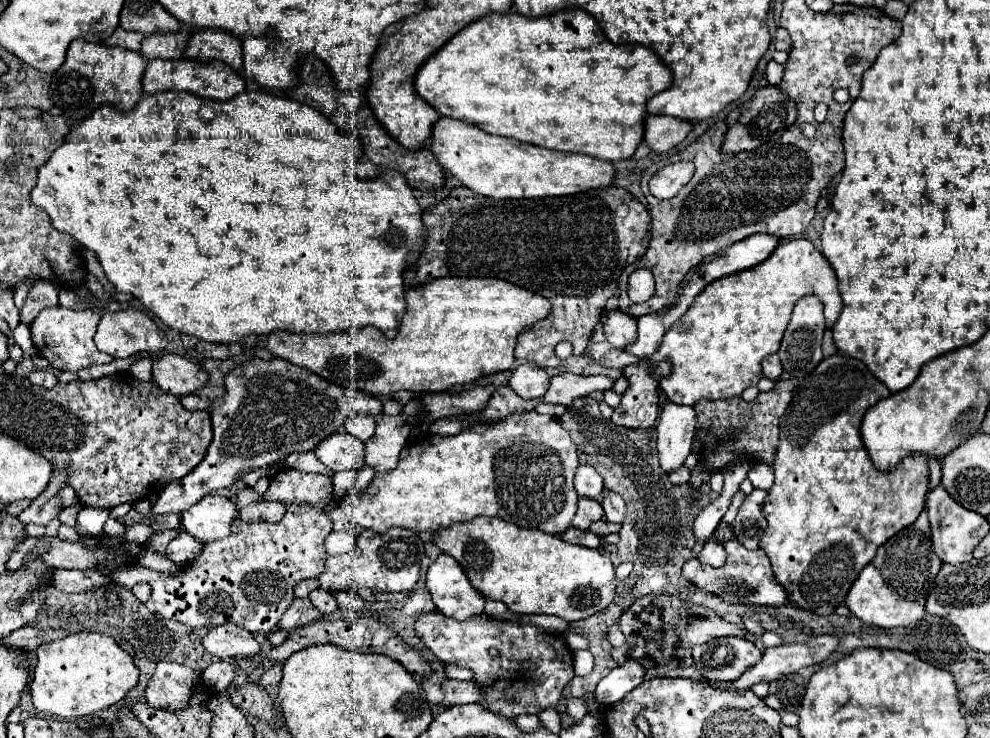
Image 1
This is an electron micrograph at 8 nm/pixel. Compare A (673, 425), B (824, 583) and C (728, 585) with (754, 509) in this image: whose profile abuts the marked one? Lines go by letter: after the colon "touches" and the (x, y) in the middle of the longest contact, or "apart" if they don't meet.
A: apart
B: touches (765, 518)
C: touches (744, 545)

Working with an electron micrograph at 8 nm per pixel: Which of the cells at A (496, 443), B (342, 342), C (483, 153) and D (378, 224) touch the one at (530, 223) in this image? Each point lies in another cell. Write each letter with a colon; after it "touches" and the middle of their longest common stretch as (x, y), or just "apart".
A: apart
B: touches (504, 280)
C: touches (532, 198)
D: touches (420, 250)

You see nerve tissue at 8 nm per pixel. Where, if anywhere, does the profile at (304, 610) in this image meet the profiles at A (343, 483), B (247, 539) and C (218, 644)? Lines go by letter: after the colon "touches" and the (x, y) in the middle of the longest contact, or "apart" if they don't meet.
A: apart
B: touches (285, 610)
C: apart

